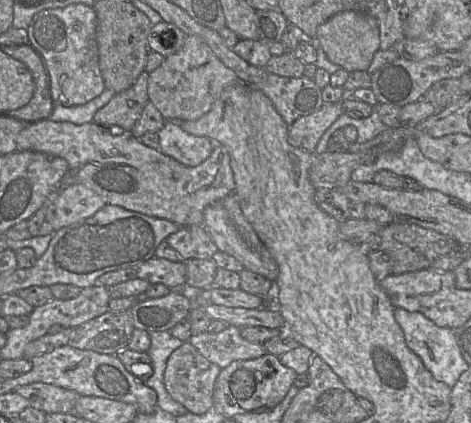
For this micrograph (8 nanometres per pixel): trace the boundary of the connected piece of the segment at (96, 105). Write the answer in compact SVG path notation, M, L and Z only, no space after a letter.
M107 88L96 98L86 104L66 107L59 103L54 103L49 120L56 122L71 122L76 125L93 122L95 113L105 106L115 95Z

